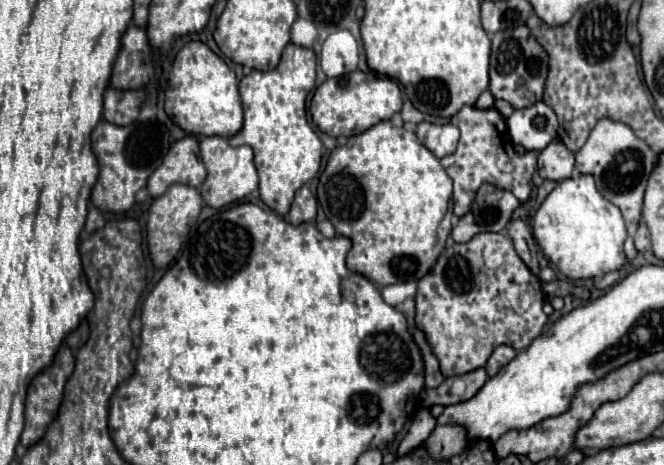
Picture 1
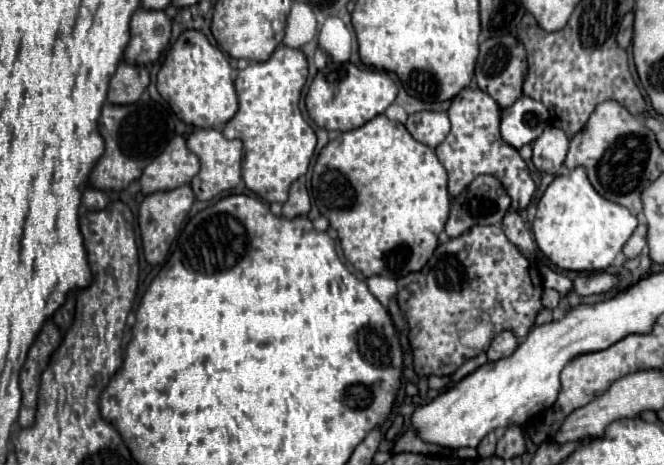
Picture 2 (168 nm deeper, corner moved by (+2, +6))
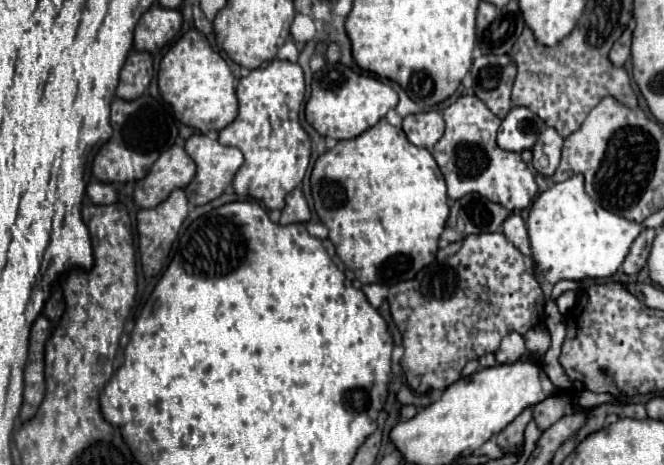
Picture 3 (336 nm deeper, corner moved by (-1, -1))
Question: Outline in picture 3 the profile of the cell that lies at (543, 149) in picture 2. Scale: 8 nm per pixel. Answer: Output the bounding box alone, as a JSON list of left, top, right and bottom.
[533,127,563,177]

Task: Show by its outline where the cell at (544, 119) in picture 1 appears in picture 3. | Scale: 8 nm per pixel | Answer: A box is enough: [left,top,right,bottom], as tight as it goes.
[497,107,545,153]

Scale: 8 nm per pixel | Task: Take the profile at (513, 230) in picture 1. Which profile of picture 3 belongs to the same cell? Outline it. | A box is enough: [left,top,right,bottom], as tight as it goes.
[503,213,531,255]

